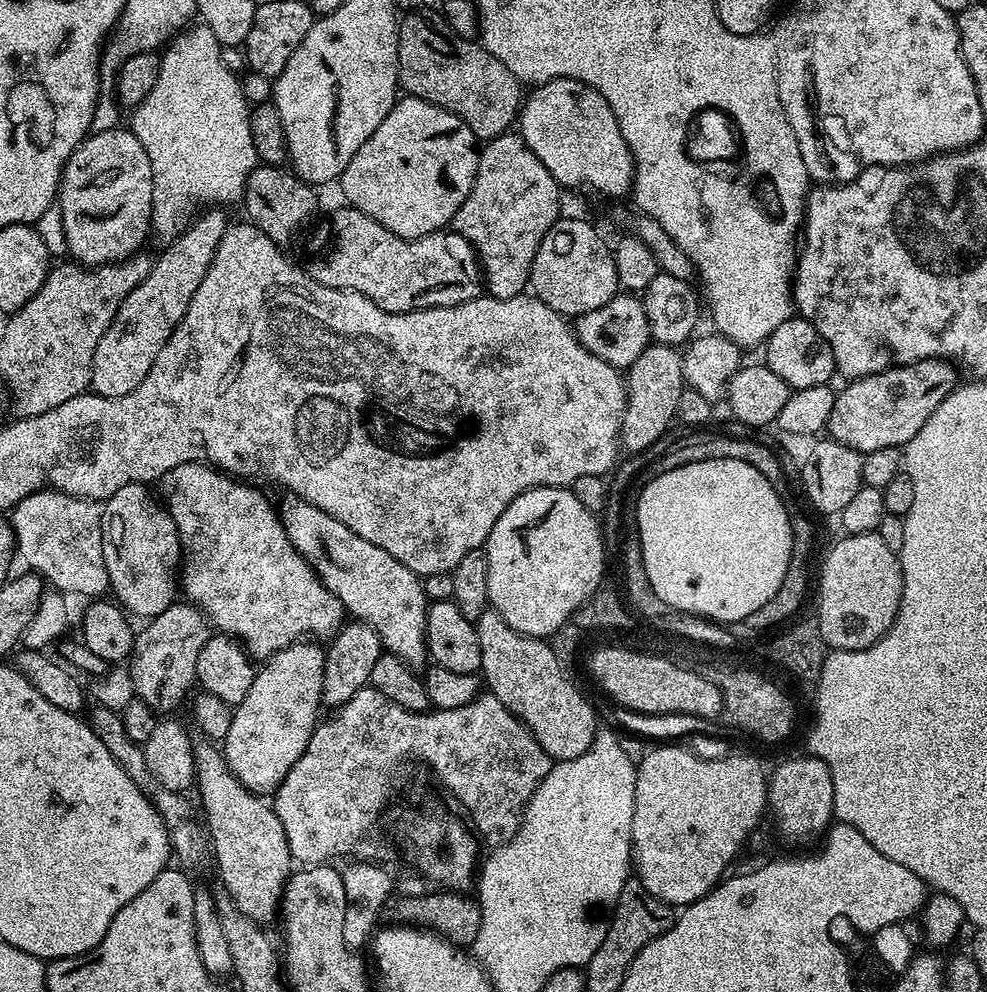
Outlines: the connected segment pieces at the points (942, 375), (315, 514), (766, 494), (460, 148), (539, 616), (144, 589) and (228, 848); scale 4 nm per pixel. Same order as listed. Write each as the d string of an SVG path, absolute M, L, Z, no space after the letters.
M919 360L913 364L898 364L857 380L848 380L845 388L841 387L836 393L834 410L830 410L828 419L827 435L862 454L887 448L903 449L929 427L934 410L938 410L938 406L942 406L944 399L958 386L956 372L957 365L952 362Z
M291 494L285 497L284 501L279 501L278 511L290 542L298 550L298 554L302 554L307 564L315 568L317 576L326 588L336 595L345 613L372 627L383 644L383 651L393 652L413 670L423 669L430 660L426 638L430 601L424 592L421 577L406 566L402 566L398 558L390 558L390 554L382 550L382 546L374 546L374 542L366 542L366 538L358 538L358 534L354 534L350 526L342 526L342 522L338 522L338 518L330 518L326 510L318 510L318 506Z
M713 458L709 461L690 462L689 465L678 466L660 477L654 478L638 492L636 497L638 498L634 528L640 534L646 574L649 575L650 586L653 587L659 598L668 604L669 609L680 614L687 614L689 617L703 618L705 621L732 626L747 618L758 606L766 606L766 602L770 598L774 598L777 587L783 580L784 570L791 560L791 524L785 517L782 499L775 492L774 485L771 485L754 466L750 466L749 462L739 461L736 458Z
M407 94L397 99L396 105L382 118L382 126L362 142L358 154L350 158L340 176L347 203L374 218L386 230L398 234L403 240L417 240L432 232L447 229L454 214L470 194L476 181L480 161L476 135L450 110Z
M571 487L531 488L518 494L518 498L502 510L498 522L494 522L494 530L488 535L489 605L514 630L527 636L551 638L586 603L588 588L596 586L602 563L600 540L596 537L601 532L601 521L574 498Z
M142 484L122 486L118 494L103 501L100 514L102 558L106 558L106 574L110 578L111 595L125 613L133 617L144 616L143 618L162 614L162 610L177 603L178 573L182 568L178 530L167 508L148 491Z
M200 738L195 741L192 745L192 753L194 754L194 762L196 763L196 782L195 787L200 788L200 804L199 807L202 809L204 807L203 815L206 817L206 836L210 841L210 848L216 851L216 868L220 871L220 880L222 883L223 891L228 893L231 900L238 906L238 910L246 918L250 918L255 924L261 926L268 926L268 923L273 919L277 919L280 910L280 900L284 896L284 887L288 881L289 876L292 875L294 871L294 861L292 855L290 854L290 846L286 842L286 830L282 830L282 822L278 822L278 814L276 813L275 807L271 803L268 804L263 795L251 792L246 786L242 786L242 782L238 782L238 778L232 771L229 770L228 764L224 761L223 751L213 741L207 738Z

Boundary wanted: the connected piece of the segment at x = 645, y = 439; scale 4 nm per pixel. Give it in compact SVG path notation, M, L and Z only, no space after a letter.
M649 343L638 362L626 370L628 404L620 427L620 442L625 453L644 452L674 424L678 398L685 386L681 353L671 344Z

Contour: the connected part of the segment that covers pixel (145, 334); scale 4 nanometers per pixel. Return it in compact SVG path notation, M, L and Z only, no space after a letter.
M208 210L205 216L200 216L191 221L188 227L177 236L176 240L165 247L152 261L152 269L147 278L138 285L122 302L118 314L110 322L106 334L102 334L102 342L94 350L92 363L91 391L98 396L105 396L107 400L116 400L119 396L130 394L150 374L150 366L154 366L154 358L166 346L170 334L182 322L186 314L186 306L190 306L190 298L194 298L194 290L198 290L198 282L206 278L206 270L214 258L214 250L218 250L218 242L222 242L222 234L230 227L230 220L223 216L223 211Z

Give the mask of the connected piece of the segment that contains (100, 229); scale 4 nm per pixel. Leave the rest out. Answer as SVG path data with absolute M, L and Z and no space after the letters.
M119 126L105 132L92 132L72 151L64 163L64 175L60 177L58 207L62 214L62 226L66 230L67 255L77 264L99 266L127 260L139 253L150 236L151 222L151 168L142 142L127 127Z

